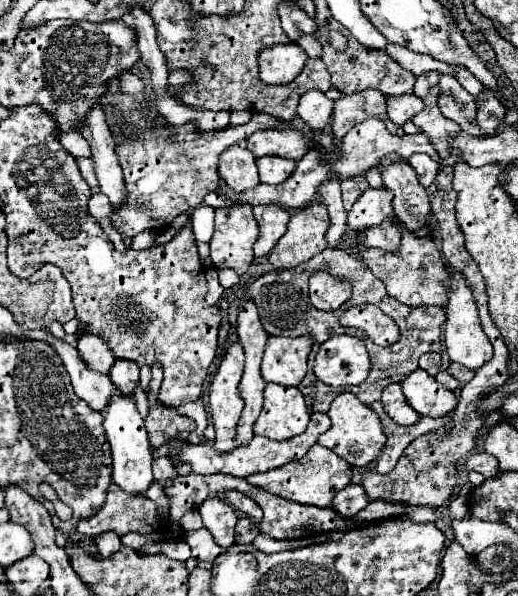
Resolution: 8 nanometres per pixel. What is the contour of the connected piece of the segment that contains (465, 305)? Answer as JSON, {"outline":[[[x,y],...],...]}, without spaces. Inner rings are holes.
{"outline":[[[448,268],[448,306],[446,306],[446,324],[444,324],[444,346],[452,362],[458,362],[470,370],[478,370],[492,358],[492,346],[490,340],[486,338],[480,318],[478,318],[478,308],[472,298],[470,288],[464,282],[464,276],[458,274],[454,268]]]}

